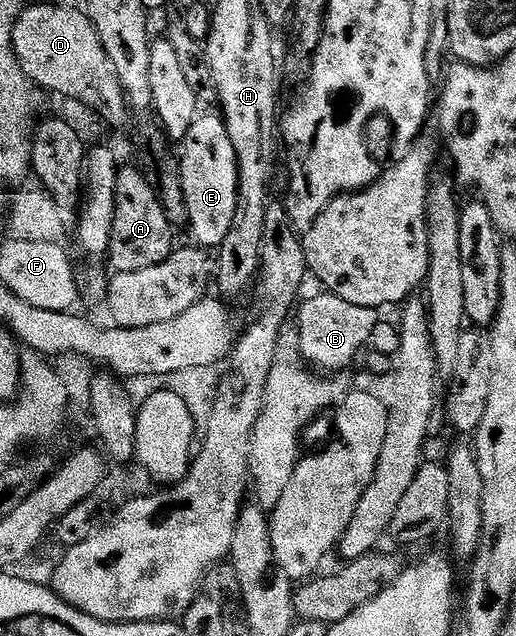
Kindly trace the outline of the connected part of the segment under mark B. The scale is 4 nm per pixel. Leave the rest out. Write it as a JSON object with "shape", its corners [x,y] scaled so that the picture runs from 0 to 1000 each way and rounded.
{"shape":[[[638,458],[624,461],[579,481],[581,549],[595,572],[612,574],[609,577],[618,582],[651,583],[671,579],[696,553],[696,558],[703,553],[702,546],[719,538],[723,520],[740,498],[734,487],[674,476]]]}

